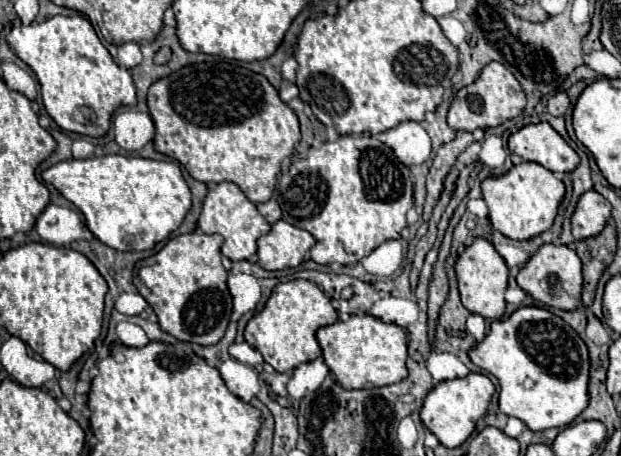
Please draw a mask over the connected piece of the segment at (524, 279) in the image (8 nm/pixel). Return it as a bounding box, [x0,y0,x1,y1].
[516,244,582,312]

